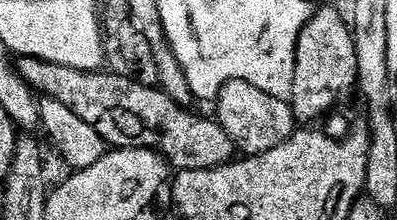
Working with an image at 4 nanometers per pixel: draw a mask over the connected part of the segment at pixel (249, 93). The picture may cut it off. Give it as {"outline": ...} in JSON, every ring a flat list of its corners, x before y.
{"outline":[[229,80,220,90,216,107,218,124,228,130,234,143,244,150,246,156,258,156,261,152,276,150,276,146,288,142,288,138,296,131,294,112,287,101,272,98,272,94,264,94,243,80]]}

